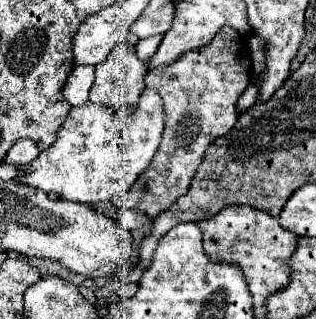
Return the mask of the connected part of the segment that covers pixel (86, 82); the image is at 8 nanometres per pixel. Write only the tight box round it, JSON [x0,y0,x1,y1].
[62,66,94,106]

